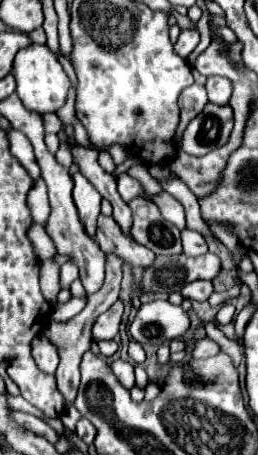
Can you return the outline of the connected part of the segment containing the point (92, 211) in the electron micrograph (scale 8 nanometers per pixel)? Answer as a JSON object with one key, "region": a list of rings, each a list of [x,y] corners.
{"region":[[[73,174],[73,180],[75,180],[73,200],[79,210],[79,218],[85,226],[86,233],[94,238],[97,230],[97,216],[99,216],[103,198],[83,174]]]}

